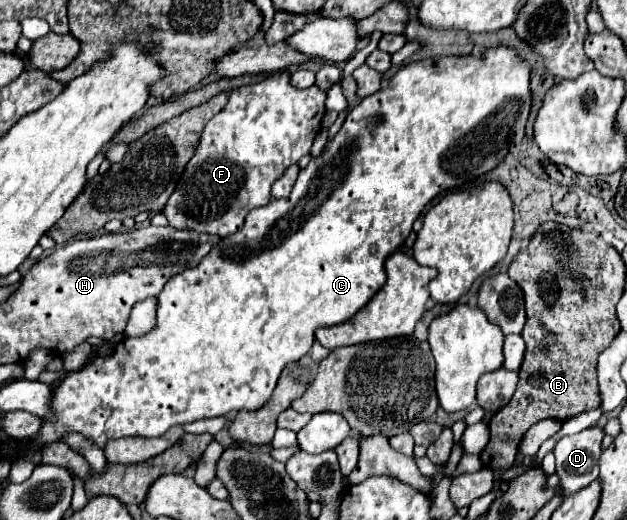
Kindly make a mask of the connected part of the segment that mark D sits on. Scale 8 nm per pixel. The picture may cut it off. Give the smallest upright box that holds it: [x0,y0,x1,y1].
[555,426,603,496]

